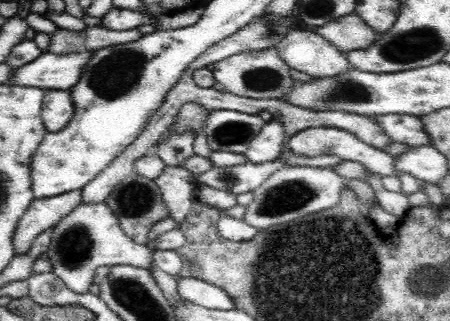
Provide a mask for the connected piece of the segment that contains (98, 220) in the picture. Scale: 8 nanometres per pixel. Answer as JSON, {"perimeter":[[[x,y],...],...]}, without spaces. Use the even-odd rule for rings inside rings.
{"perimeter":[[[105,202],[78,204],[52,228],[50,240],[47,252],[51,271],[76,294],[90,292],[94,272],[99,267],[132,265],[150,271],[150,265],[153,264],[153,252],[125,234],[116,215]]]}

